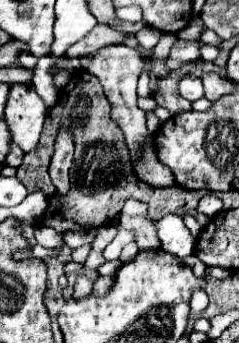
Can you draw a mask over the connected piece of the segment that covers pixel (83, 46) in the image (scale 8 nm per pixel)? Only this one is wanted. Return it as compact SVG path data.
M95 25L95 29L83 37L83 41L77 41L75 45L71 45L71 49L67 49L65 57L83 57L87 53L93 53L105 45L113 45L113 43L121 43L123 41L123 33L111 29L109 25Z

